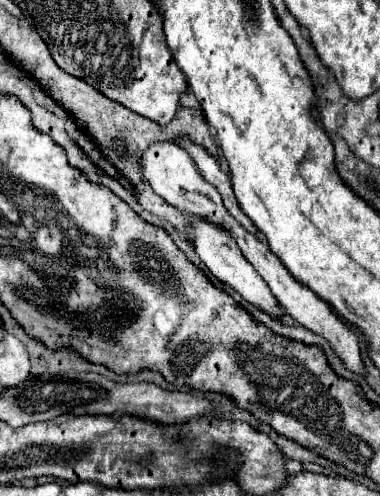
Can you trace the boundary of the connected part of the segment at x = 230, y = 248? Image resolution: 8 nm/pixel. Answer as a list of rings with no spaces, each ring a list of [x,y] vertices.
[[[190,216],[190,222],[192,222],[192,244],[198,252],[198,256],[202,258],[202,262],[210,268],[210,272],[226,286],[234,288],[246,302],[254,304],[256,308],[260,308],[262,312],[270,314],[272,318],[276,320],[282,320],[282,316],[286,314],[286,310],[278,304],[278,300],[274,298],[274,294],[270,292],[268,284],[262,280],[262,276],[254,270],[254,266],[242,256],[240,248],[236,248],[236,242],[230,240],[230,236],[226,232],[222,232],[222,228],[216,228],[212,224],[208,224],[206,220],[200,220],[200,218],[192,218]]]

